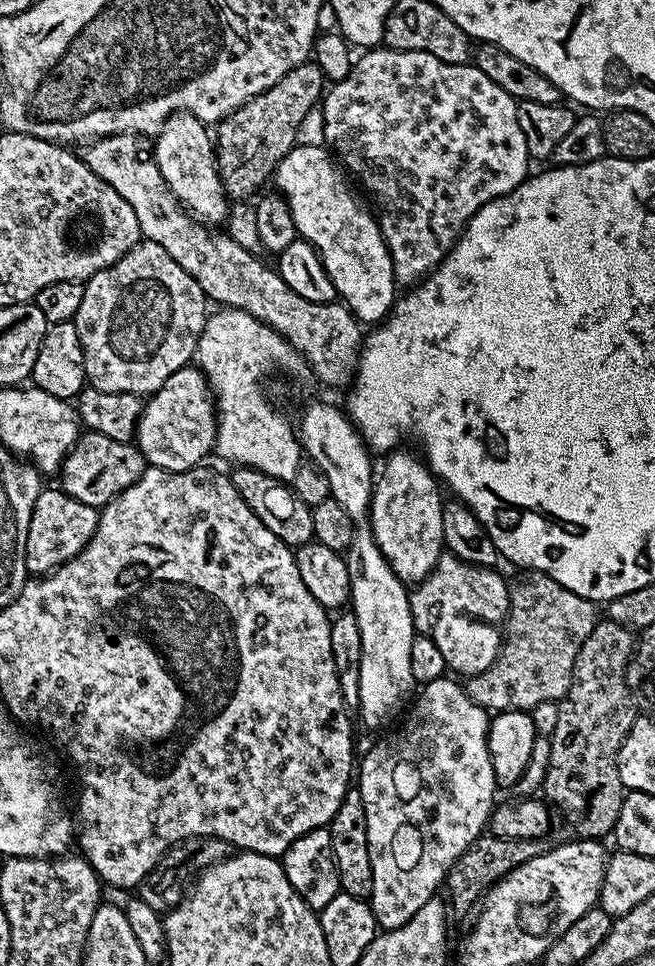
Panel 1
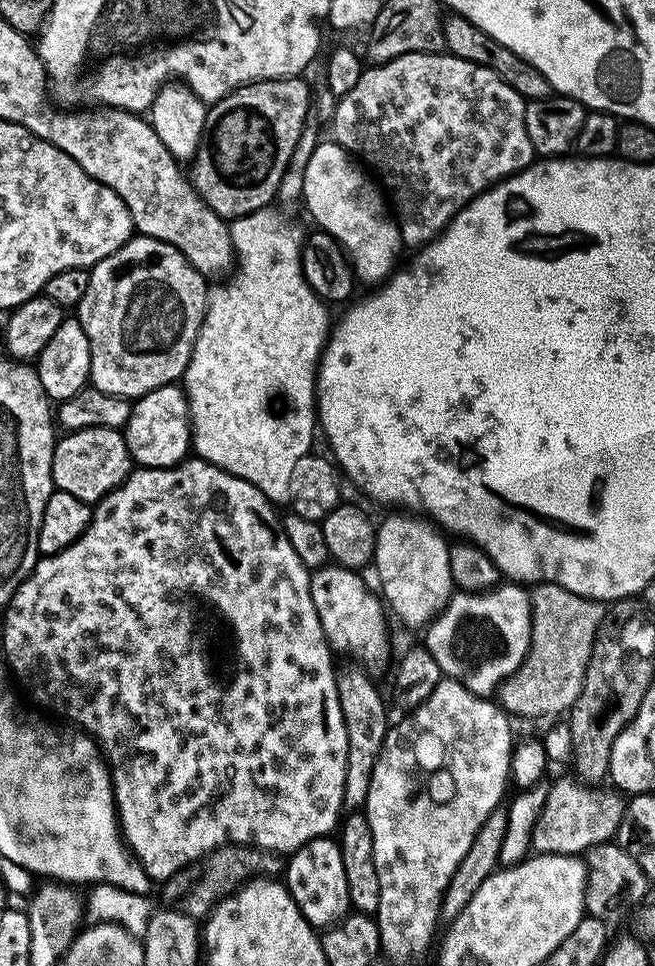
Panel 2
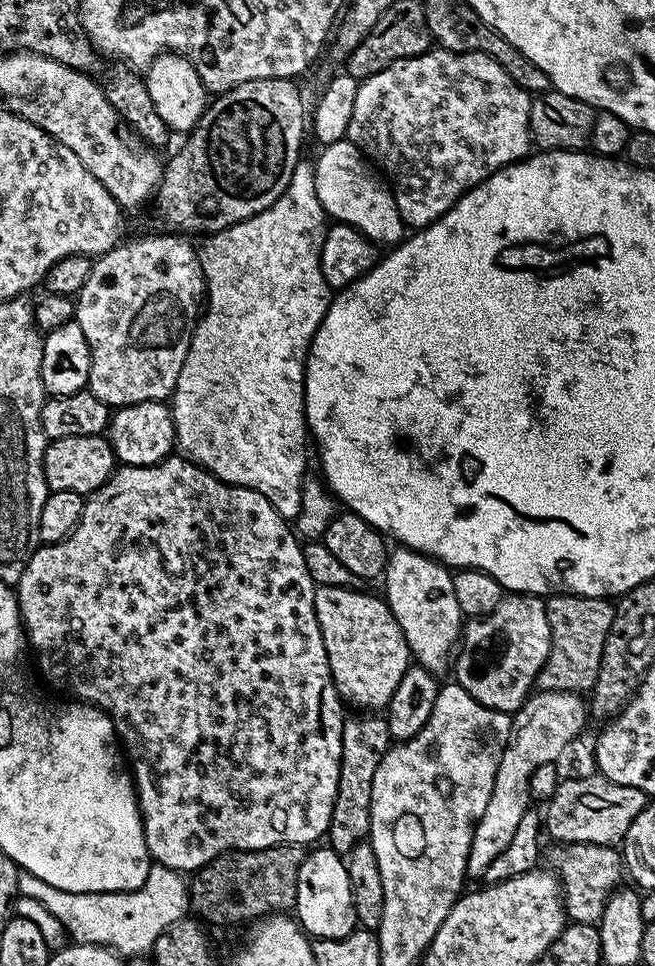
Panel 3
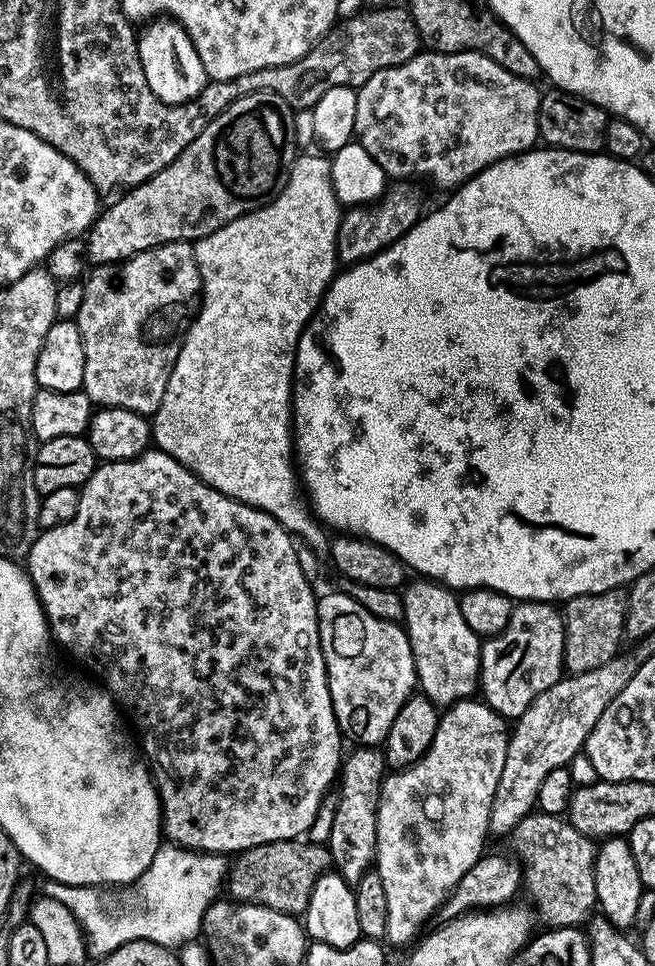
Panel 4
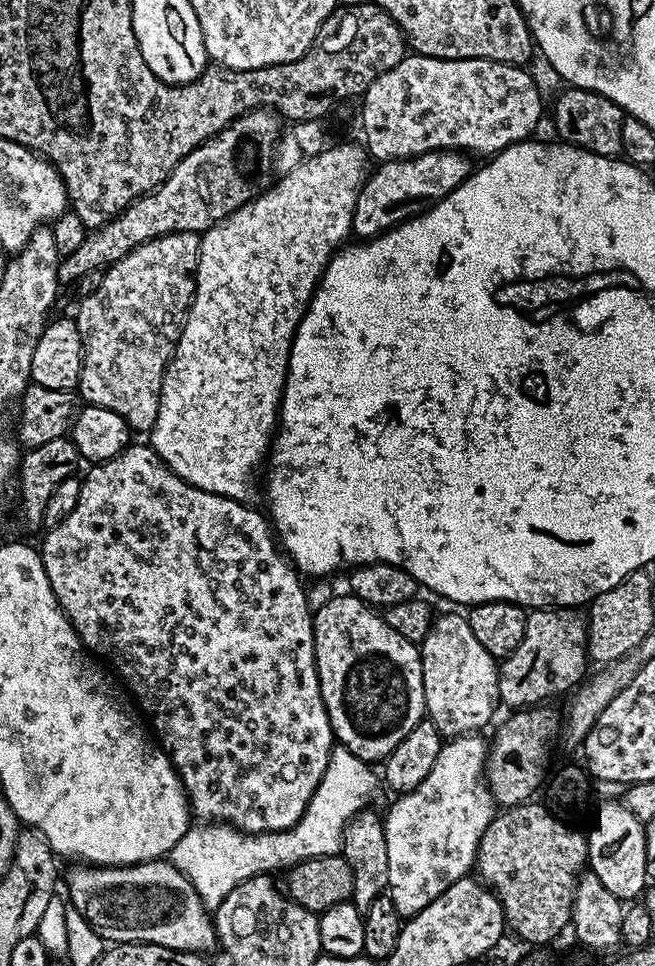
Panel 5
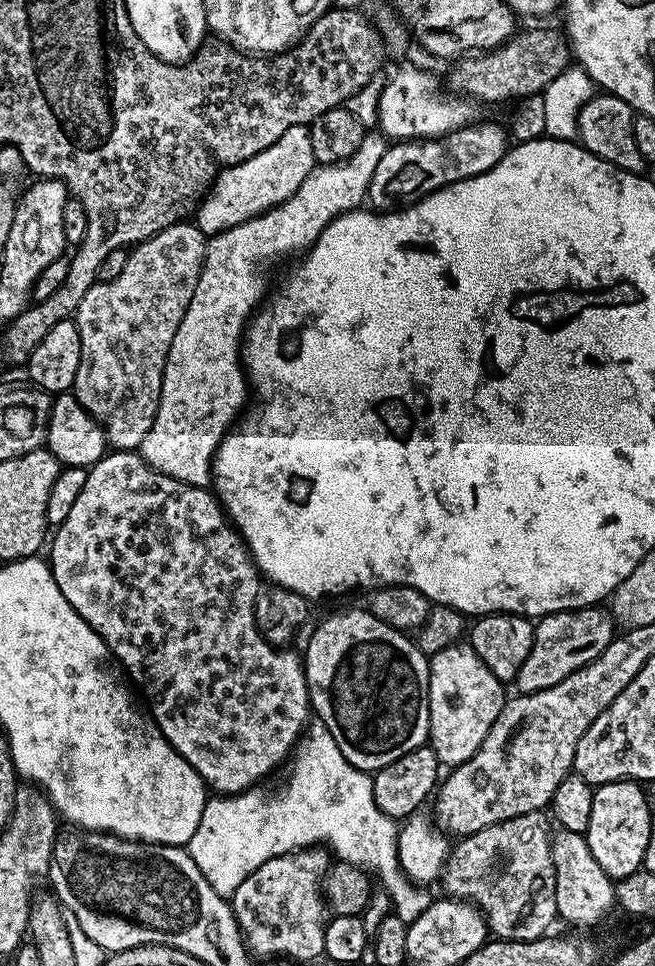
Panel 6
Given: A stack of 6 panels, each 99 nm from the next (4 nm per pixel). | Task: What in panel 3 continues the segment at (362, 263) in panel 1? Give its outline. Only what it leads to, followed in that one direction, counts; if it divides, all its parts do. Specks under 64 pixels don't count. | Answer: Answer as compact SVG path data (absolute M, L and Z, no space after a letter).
M345 138L323 145L322 152L314 160L314 186L318 190L318 202L322 202L325 213L333 221L354 226L377 246L395 246L405 239L406 225L398 214L391 187L381 179L360 148Z

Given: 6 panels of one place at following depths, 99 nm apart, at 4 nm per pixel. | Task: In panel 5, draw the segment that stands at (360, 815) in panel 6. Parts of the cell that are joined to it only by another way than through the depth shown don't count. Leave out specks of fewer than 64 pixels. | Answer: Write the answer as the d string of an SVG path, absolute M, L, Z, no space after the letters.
M343 746L333 747L322 782L314 790L302 818L285 832L249 834L228 824L208 822L204 828L189 827L183 838L172 847L170 863L194 886L205 908L215 910L242 882L251 876L275 873L275 868L287 870L310 858L335 856L341 851L344 828L357 813L365 811L368 799L378 784L378 776L367 763Z

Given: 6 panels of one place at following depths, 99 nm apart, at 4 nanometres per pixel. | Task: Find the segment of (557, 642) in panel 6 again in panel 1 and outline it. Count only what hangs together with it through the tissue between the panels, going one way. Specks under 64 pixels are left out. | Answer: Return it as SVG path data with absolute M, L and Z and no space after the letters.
M445 554L438 558L432 573L411 589L415 631L431 638L442 658L446 658L448 668L461 672L461 677L476 676L486 670L500 652L501 625L508 619L510 584L498 573L496 568L479 568Z

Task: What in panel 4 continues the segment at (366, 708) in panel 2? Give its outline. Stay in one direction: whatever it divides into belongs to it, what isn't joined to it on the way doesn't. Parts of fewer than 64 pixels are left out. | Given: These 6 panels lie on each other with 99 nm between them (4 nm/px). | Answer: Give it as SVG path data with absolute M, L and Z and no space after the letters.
M358 746L343 759L338 774L338 802L335 801L330 838L326 842L333 867L348 884L355 886L375 865L377 852L377 808L387 760L377 747Z

